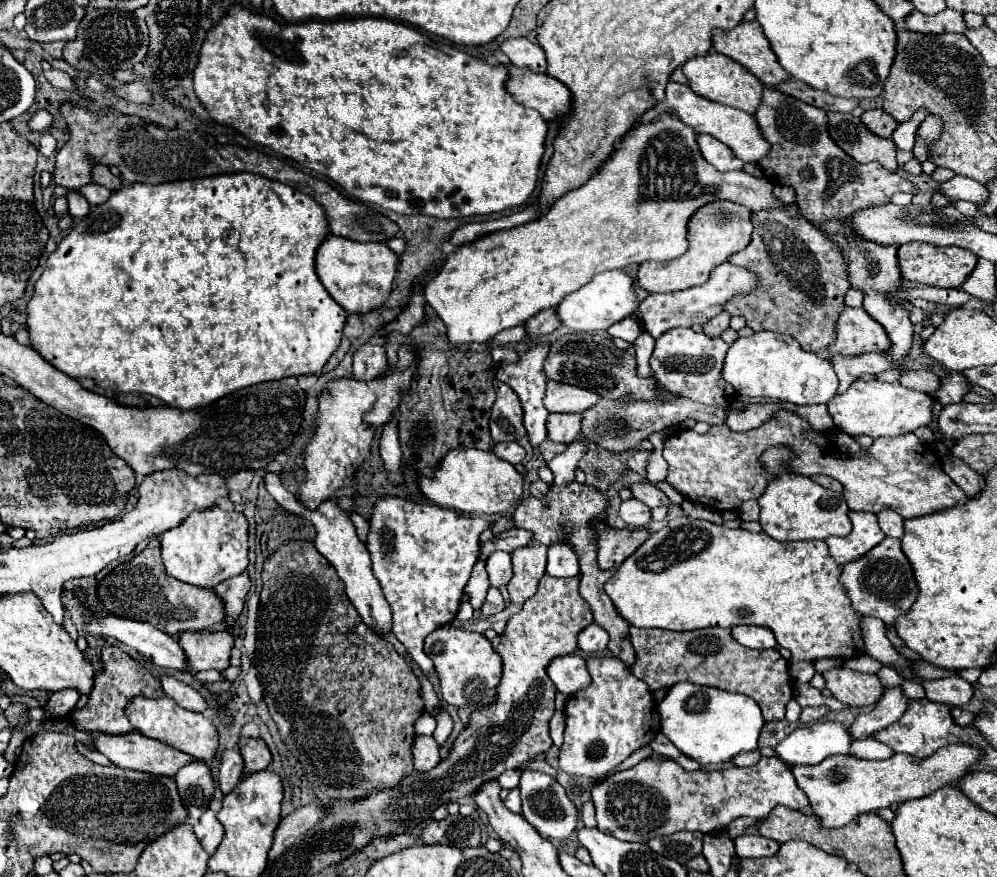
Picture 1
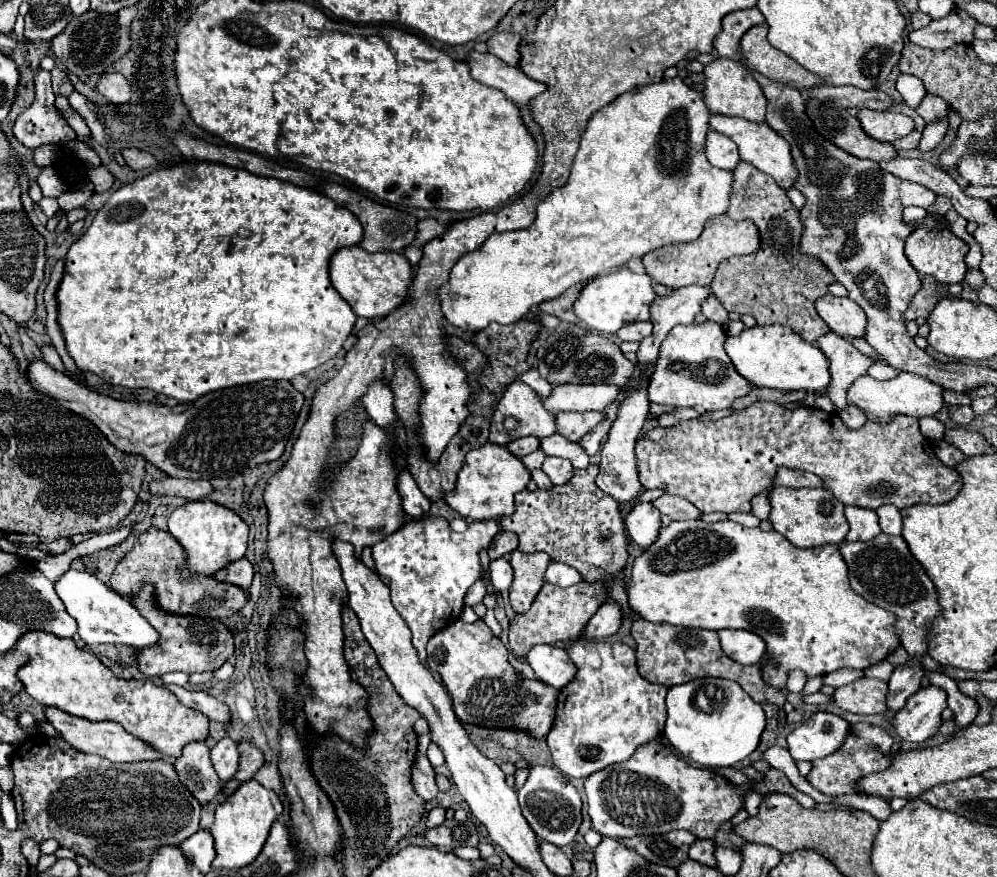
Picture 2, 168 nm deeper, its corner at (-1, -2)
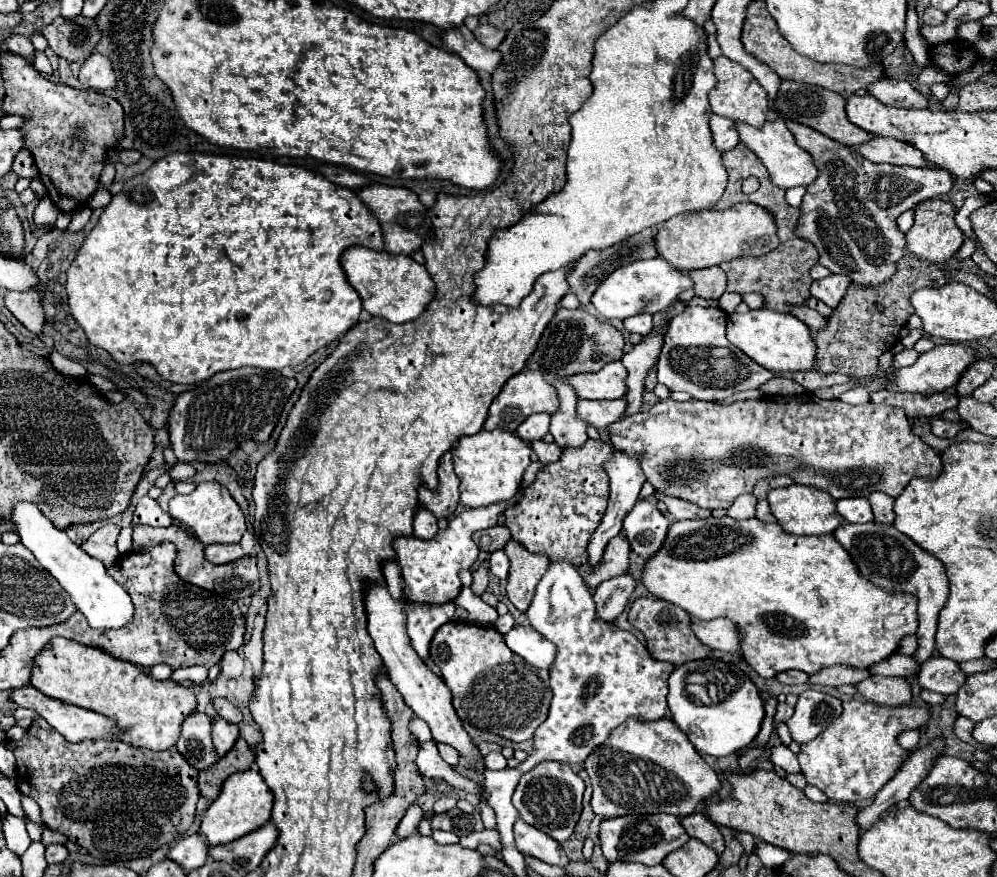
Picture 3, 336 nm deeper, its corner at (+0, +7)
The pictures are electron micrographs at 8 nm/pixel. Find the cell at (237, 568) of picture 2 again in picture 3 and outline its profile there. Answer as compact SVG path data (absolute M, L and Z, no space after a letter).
M211 544L211 546L205 546L205 556L213 564L227 564L227 562L245 558L245 552L241 550L239 544Z

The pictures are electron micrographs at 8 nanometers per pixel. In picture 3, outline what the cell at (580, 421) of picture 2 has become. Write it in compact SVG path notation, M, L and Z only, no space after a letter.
M623 398L603 400L603 402L595 402L595 400L579 400L577 402L577 416L597 430L617 422L619 416L623 414L623 410L625 410Z

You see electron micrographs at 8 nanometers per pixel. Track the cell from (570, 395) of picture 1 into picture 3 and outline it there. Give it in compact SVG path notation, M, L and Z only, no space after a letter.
M617 360L593 374L573 374L567 378L567 384L579 398L615 400L625 394L625 376L627 370L623 370L623 364Z

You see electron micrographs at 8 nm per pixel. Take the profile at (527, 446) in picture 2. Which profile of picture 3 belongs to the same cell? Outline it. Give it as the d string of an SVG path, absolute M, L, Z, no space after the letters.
M531 414L519 428L517 428L517 436L523 438L525 442L533 442L533 440L541 440L545 434L549 432L549 414Z

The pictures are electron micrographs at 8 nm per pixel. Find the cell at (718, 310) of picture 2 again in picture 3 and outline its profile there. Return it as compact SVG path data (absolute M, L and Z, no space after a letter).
M717 266L707 268L707 270L691 270L689 278L693 280L695 296L699 296L699 298L719 300L723 296L723 292L725 292L727 278L725 278L723 270L717 268Z

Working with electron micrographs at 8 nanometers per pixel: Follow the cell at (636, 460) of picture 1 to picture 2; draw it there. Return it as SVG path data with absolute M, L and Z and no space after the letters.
M768 401L754 403L744 411L734 411L724 419L690 419L668 429L658 425L636 441L636 459L644 489L664 489L666 493L680 495L694 503L702 513L750 511L752 497L772 485L780 467L810 471L818 475L826 489L832 489L836 499L844 505L866 509L878 509L886 503L892 503L898 509L918 503L940 505L952 501L962 487L960 475L936 457L932 443L920 433L918 421L908 415L900 415L886 425L868 419L860 429L848 429L834 413L814 407L798 407L790 411Z

